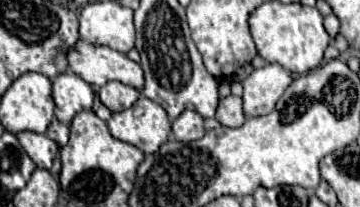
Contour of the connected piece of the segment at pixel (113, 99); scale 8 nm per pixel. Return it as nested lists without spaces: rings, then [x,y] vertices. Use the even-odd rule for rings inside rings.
[[[109,81],[99,89],[99,99],[111,113],[117,113],[129,109],[139,99],[139,91],[119,81]]]

